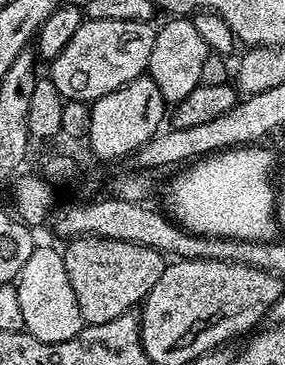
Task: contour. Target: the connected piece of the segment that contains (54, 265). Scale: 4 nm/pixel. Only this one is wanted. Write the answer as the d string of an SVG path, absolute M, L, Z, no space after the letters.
M34 247L16 283L20 290L25 332L32 334L32 338L49 344L68 342L68 338L84 327L80 306L76 306L76 293L72 290L72 282L68 282L68 270L64 270L64 258L59 249Z

